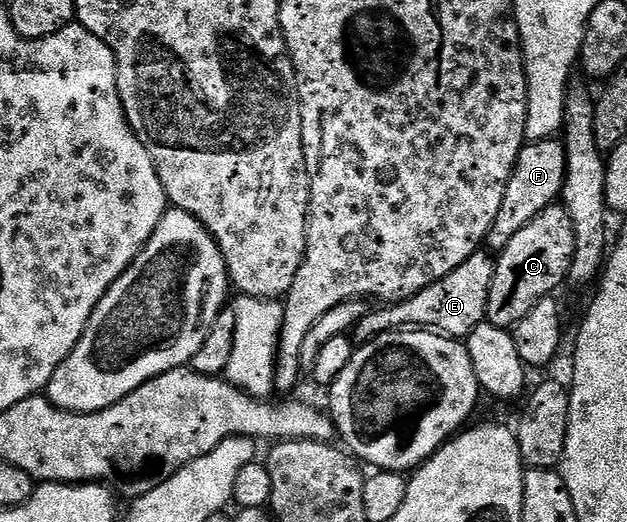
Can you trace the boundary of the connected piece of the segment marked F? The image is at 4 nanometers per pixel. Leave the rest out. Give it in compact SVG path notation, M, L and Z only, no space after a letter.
M550 138L547 140L531 140L524 146L515 162L515 170L511 174L511 182L507 182L507 194L503 194L503 206L499 208L499 218L495 218L495 226L489 231L488 247L494 253L500 254L543 210L558 203L561 191L565 185L567 174L567 150L564 139Z

